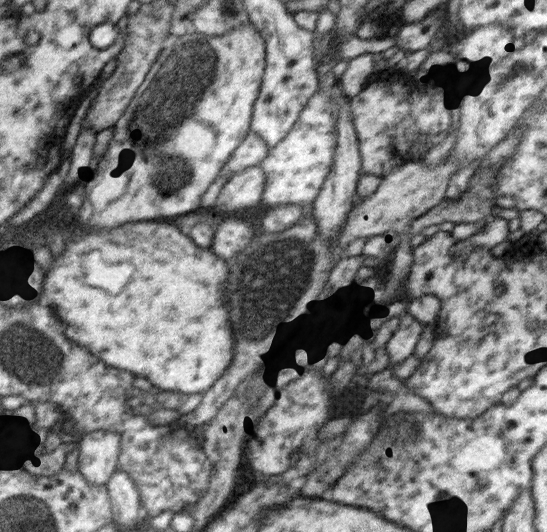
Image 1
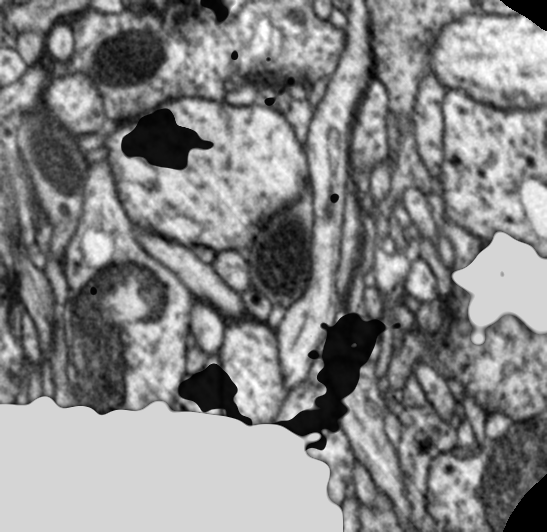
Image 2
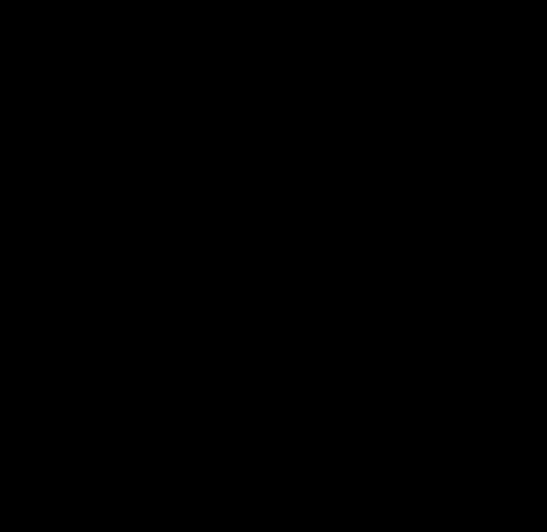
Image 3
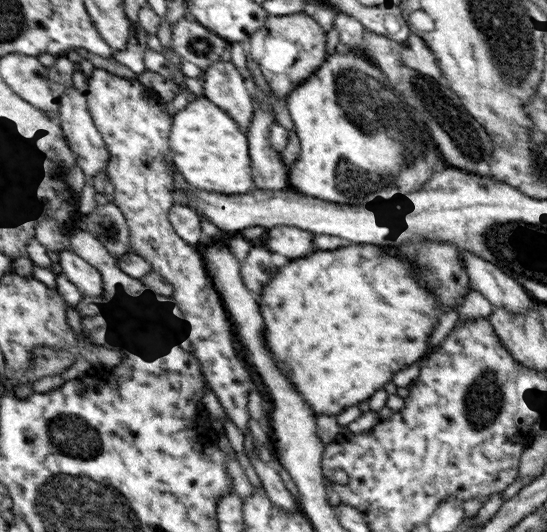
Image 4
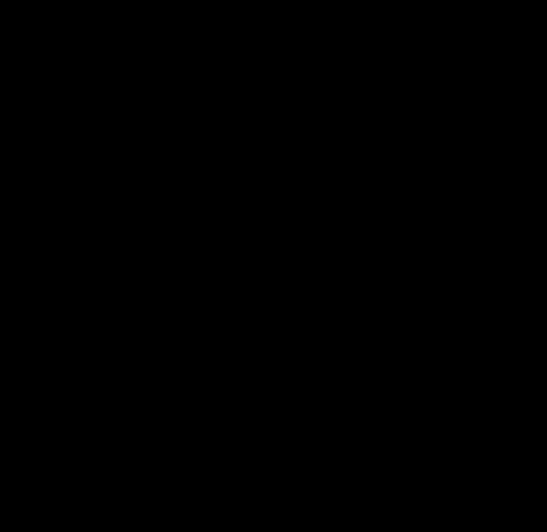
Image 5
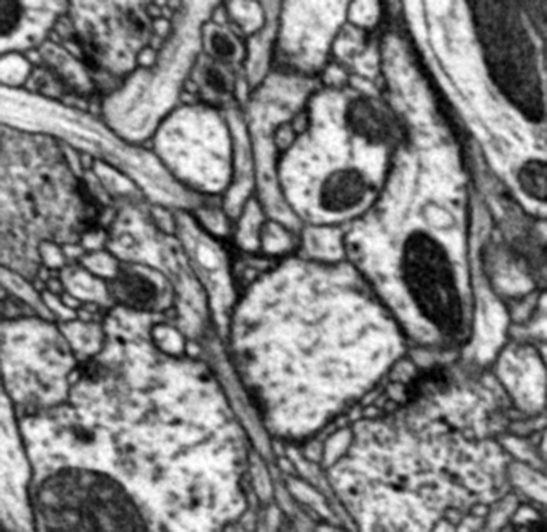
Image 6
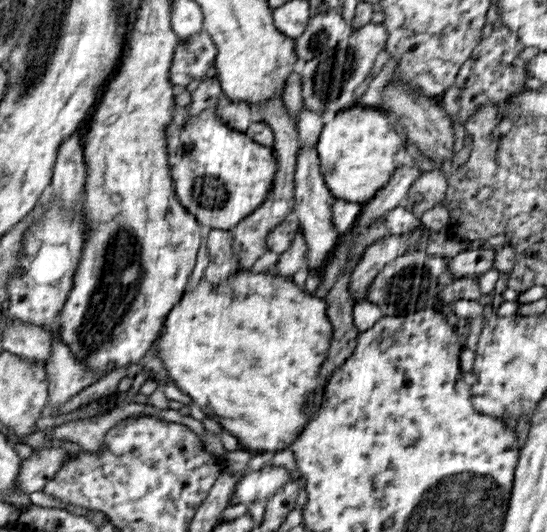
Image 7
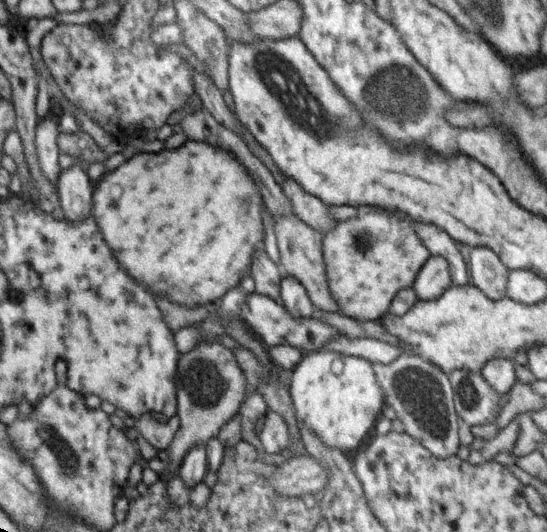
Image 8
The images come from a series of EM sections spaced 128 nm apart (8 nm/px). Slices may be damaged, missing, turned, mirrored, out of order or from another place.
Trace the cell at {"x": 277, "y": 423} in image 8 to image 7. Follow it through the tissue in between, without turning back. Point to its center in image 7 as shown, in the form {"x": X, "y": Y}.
{"x": 427, "y": 191}

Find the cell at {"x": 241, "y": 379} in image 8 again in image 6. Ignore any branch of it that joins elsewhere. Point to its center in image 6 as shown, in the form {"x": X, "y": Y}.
{"x": 138, "y": 286}

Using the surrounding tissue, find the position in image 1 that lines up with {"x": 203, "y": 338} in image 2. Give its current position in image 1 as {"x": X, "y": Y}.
{"x": 251, "y": 167}

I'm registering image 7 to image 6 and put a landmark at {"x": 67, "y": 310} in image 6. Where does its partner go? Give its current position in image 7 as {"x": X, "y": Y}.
{"x": 479, "y": 310}

